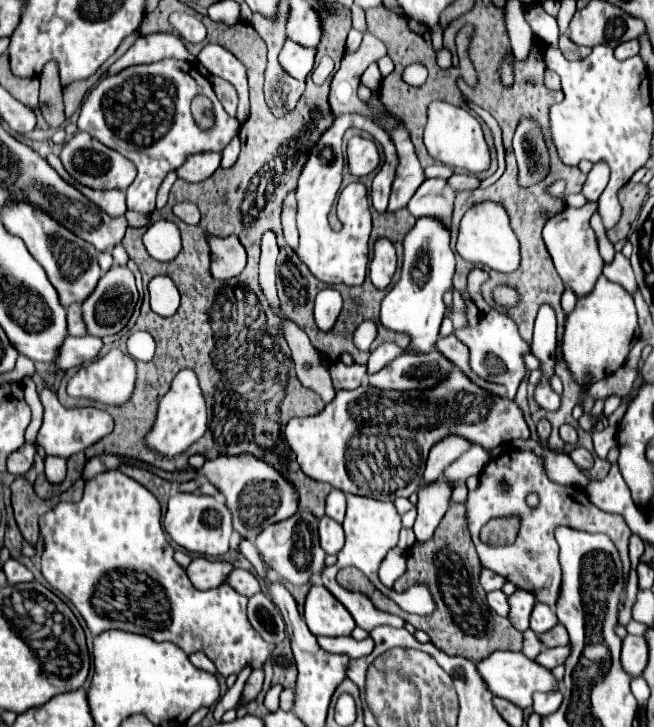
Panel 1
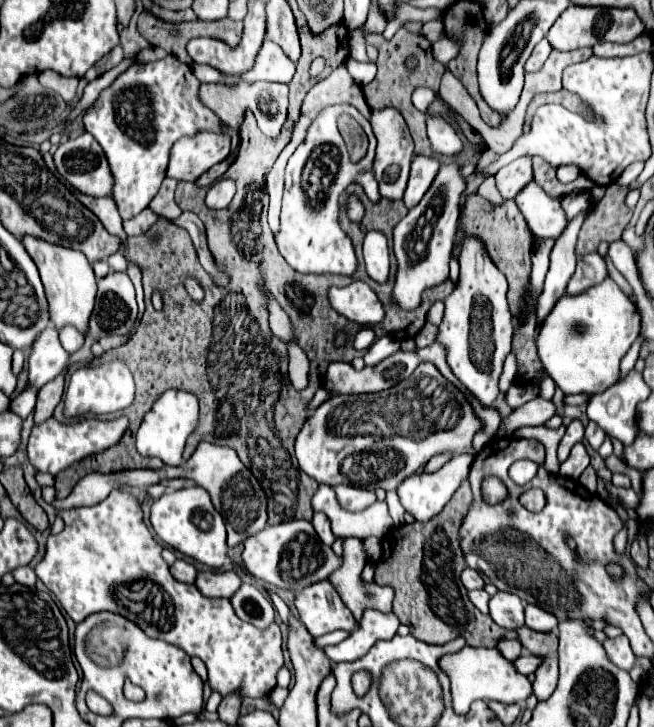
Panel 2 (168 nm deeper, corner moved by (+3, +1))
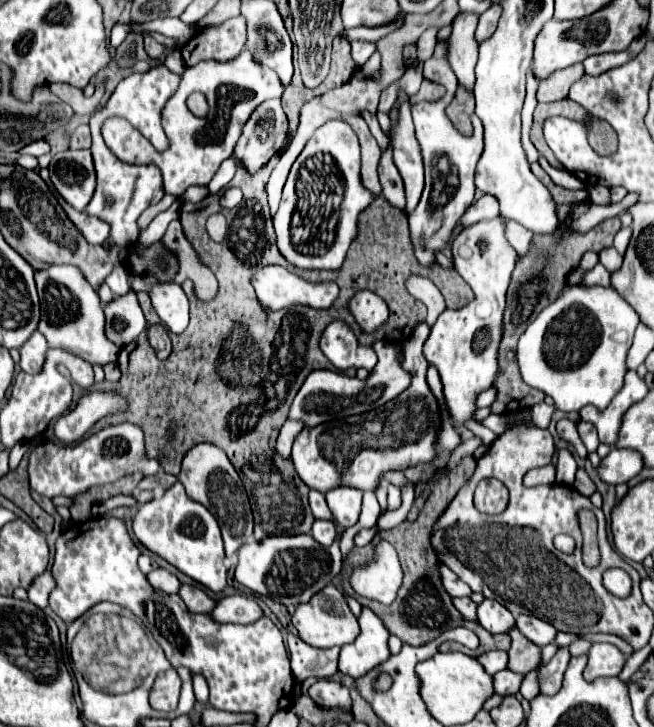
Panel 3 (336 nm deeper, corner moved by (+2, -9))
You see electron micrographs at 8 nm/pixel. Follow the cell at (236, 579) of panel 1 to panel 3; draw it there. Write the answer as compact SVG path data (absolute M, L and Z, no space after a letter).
M182 584L180 590L178 590L178 596L184 600L186 608L188 608L190 612L194 612L194 614L208 614L208 610L212 610L214 604L216 604L206 592L202 592L202 590L196 588L196 586L186 586L186 584Z

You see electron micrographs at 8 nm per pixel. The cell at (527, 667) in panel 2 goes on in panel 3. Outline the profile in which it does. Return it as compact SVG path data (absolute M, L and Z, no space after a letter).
M502 670L498 674L492 676L494 678L494 694L500 696L508 696L508 694L516 694L520 684L522 684L522 674L514 674L510 670Z

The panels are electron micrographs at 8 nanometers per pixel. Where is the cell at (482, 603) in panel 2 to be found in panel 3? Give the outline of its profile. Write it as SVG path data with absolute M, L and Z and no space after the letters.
M452 598L452 602L466 620L476 620L476 604L470 598Z

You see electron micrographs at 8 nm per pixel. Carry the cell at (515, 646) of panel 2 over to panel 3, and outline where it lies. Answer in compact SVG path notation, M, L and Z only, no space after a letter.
M494 650L494 652L480 654L476 660L480 662L480 666L482 666L488 674L496 674L496 672L500 672L500 670L506 668L508 654L506 654L506 652L500 652L500 650Z

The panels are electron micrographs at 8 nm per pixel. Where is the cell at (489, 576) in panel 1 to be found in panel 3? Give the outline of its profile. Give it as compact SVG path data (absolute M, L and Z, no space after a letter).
M442 564L438 570L440 570L440 574L442 574L442 586L446 586L446 592L448 592L450 596L470 596L470 594L472 594L470 586L466 586L462 580L458 580L448 566Z

